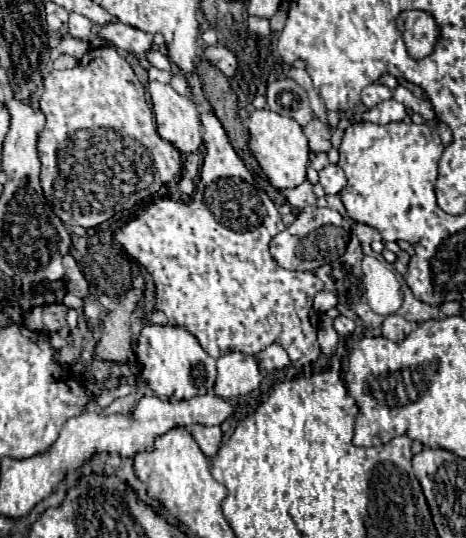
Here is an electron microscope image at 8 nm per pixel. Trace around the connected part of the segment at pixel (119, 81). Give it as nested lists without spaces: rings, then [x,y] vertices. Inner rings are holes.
[[[114,47],[90,49],[90,51],[84,55],[82,63],[78,63],[74,69],[52,71],[50,75],[46,75],[46,79],[44,79],[44,93],[42,93],[42,97],[40,97],[40,111],[46,115],[46,125],[44,125],[44,129],[42,129],[40,137],[38,137],[38,145],[36,145],[40,163],[42,163],[42,171],[40,171],[40,173],[42,173],[42,189],[44,189],[44,197],[46,197],[46,201],[50,203],[52,211],[62,219],[64,225],[72,225],[72,227],[74,227],[74,225],[80,225],[80,227],[86,227],[86,229],[88,229],[88,227],[96,227],[96,225],[108,221],[108,219],[114,215],[114,205],[116,205],[116,203],[124,203],[124,209],[130,209],[130,207],[134,207],[136,203],[140,203],[142,199],[154,195],[164,183],[176,179],[176,177],[182,173],[180,151],[178,151],[172,143],[168,143],[168,141],[164,141],[162,137],[158,137],[158,133],[156,133],[156,119],[154,119],[154,115],[150,113],[150,107],[148,107],[148,103],[146,103],[144,87],[142,87],[142,83],[138,81],[138,77],[134,75],[134,71],[132,71],[132,67],[128,65],[128,61],[126,61],[124,57],[120,57]],[[60,147],[62,147],[62,173],[60,173],[60,165],[58,165],[58,149],[60,149]],[[122,163],[130,163],[130,169],[124,169]]]

